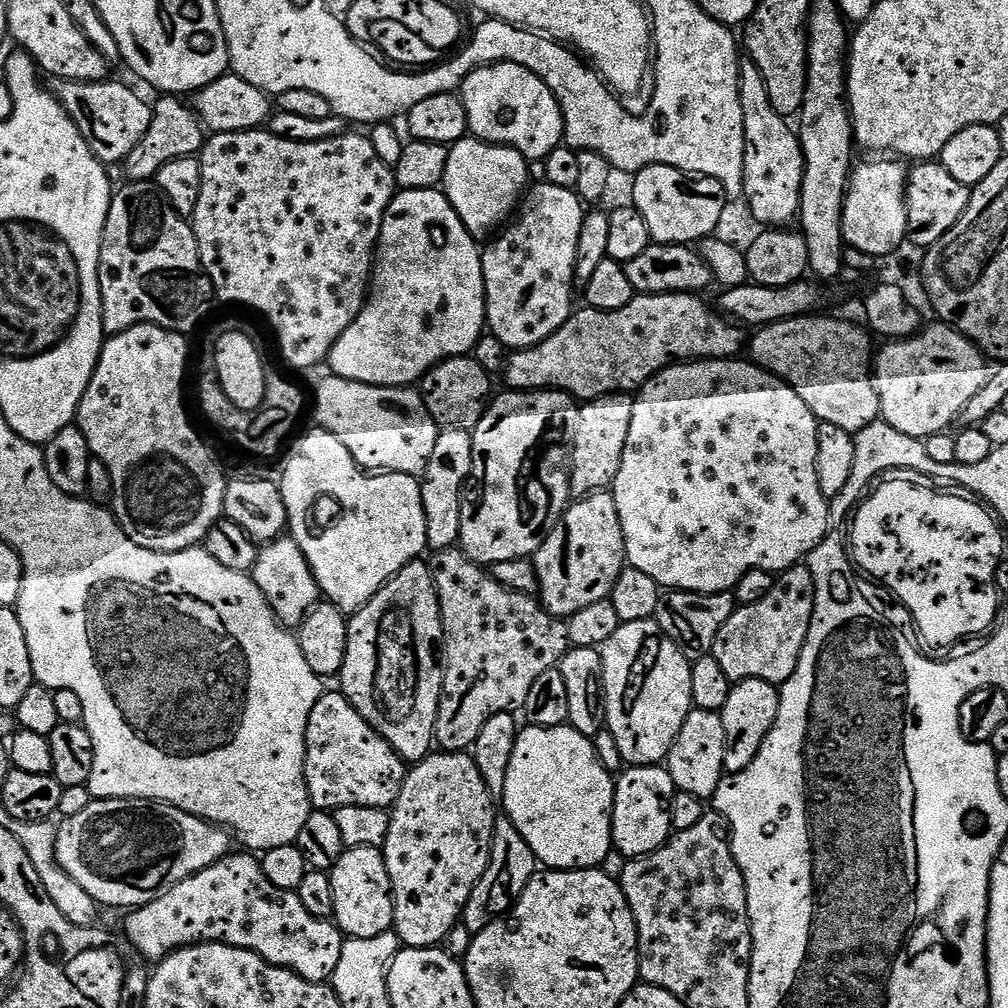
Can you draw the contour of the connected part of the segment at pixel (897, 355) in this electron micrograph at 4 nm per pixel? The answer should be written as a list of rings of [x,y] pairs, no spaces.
[[[939,322],[921,327],[914,336],[893,340],[874,356],[874,383],[883,423],[907,436],[923,438],[951,429],[960,411],[986,386],[989,361],[961,332]]]

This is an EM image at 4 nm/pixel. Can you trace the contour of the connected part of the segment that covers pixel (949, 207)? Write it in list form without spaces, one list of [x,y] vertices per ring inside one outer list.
[[[939,162],[917,163],[909,171],[908,185],[904,191],[907,243],[912,243],[919,250],[926,250],[938,242],[938,238],[942,238],[942,234],[946,234],[946,230],[950,230],[954,222],[962,218],[971,197],[969,185],[957,182]]]

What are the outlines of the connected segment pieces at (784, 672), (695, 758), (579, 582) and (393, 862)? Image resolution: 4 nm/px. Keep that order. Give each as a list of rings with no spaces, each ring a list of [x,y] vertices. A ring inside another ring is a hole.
[[[806,566],[789,568],[775,577],[770,594],[753,604],[737,607],[732,617],[718,630],[718,638],[714,642],[711,656],[722,666],[726,678],[733,682],[742,680],[761,680],[782,686],[794,674],[798,666],[798,658],[802,654],[802,646],[806,642],[806,634],[810,630],[810,622],[814,614],[814,578]]]
[[[693,707],[666,761],[668,773],[674,778],[677,789],[686,794],[694,794],[699,800],[711,801],[716,795],[721,780],[726,775],[725,750],[726,734],[722,730],[722,718],[719,712],[707,712]]]
[[[601,490],[587,498],[577,499],[564,509],[564,517],[556,524],[556,529],[542,542],[534,557],[540,591],[538,599],[544,610],[551,616],[567,618],[585,606],[611,597],[614,582],[618,582],[626,567],[622,522],[618,518],[618,506],[614,506],[611,491]]]
[[[436,750],[407,769],[402,790],[390,809],[390,834],[386,834],[382,849],[392,883],[394,931],[403,947],[443,945],[452,927],[461,923],[464,908],[492,857],[492,839],[498,819],[498,804],[492,801],[492,796],[493,789],[483,781],[474,756],[467,751]]]

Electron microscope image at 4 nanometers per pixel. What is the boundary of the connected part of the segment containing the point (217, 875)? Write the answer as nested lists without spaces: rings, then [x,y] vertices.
[[[243,854],[223,856],[214,866],[186,878],[169,888],[164,895],[146,906],[127,913],[128,921],[122,929],[123,935],[148,962],[165,960],[179,948],[190,944],[229,944],[235,948],[245,948],[258,954],[266,962],[279,968],[297,972],[315,984],[331,981],[334,970],[338,970],[338,958],[342,958],[345,935],[332,920],[319,920],[302,906],[296,892],[283,892],[262,870],[260,860],[255,855]]]

